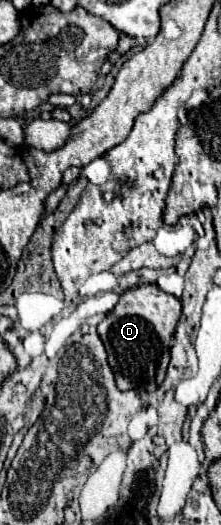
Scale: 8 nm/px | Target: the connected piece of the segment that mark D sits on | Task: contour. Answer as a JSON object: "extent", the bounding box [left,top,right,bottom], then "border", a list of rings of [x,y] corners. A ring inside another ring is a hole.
{"extent":[97,286,181,392],"border":[[[137,286],[121,294],[119,304],[105,316],[97,332],[105,344],[109,366],[119,390],[155,392],[165,380],[169,364],[169,342],[181,316],[181,302],[159,286]]]}

